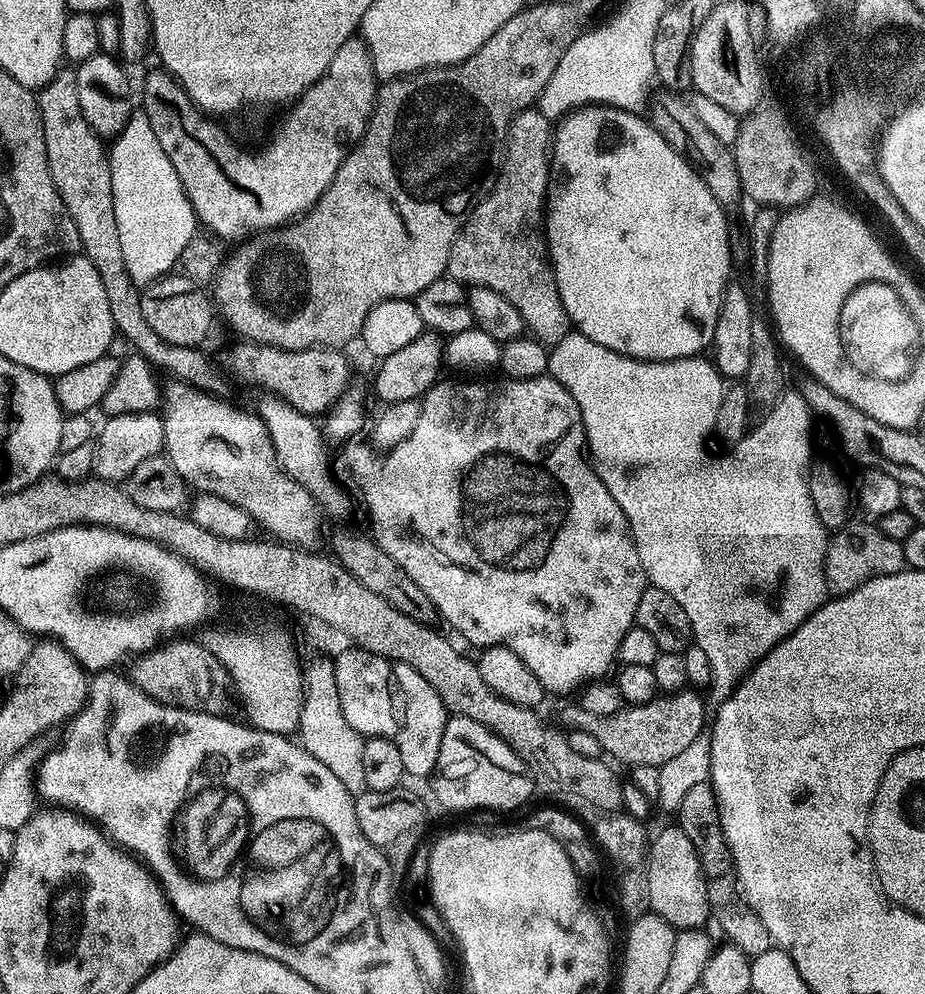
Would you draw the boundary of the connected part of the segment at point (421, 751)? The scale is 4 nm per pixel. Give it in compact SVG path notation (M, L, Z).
M348 646L340 657L335 657L334 663L342 714L346 714L346 720L354 726L354 730L358 730L365 738L381 736L394 742L394 746L398 746L398 754L402 754L404 771L409 777L431 777L436 771L438 752L442 746L442 734L450 715L442 698L438 698L434 686L430 686L430 682L426 682L426 678L422 678L418 670L405 664L397 664L373 652L365 652L363 648L355 646Z

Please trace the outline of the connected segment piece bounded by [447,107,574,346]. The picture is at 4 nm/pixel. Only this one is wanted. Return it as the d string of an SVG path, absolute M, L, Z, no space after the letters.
M535 107L525 108L519 112L508 127L508 143L504 150L504 162L500 165L500 173L494 182L494 186L490 190L490 194L485 196L471 212L468 213L468 220L462 226L462 230L456 236L454 246L450 250L450 258L448 259L447 275L453 276L455 280L465 286L474 288L489 288L498 294L502 294L502 298L506 298L506 302L510 302L518 310L518 314L524 320L524 327L535 339L539 340L545 346L551 346L562 342L562 338L566 338L569 332L573 331L574 325L571 318L566 314L566 306L562 306L562 298L558 294L558 282L556 275L552 269L552 261L548 255L548 237L546 235L546 201L548 199L548 181L550 179L550 169L552 167L552 142L554 139L553 121L547 120L539 110Z

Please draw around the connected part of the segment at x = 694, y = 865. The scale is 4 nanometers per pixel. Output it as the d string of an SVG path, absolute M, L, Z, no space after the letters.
M679 826L664 828L651 837L648 846L648 877L650 878L650 909L677 930L703 929L710 920L708 877L698 862L694 842L686 838Z

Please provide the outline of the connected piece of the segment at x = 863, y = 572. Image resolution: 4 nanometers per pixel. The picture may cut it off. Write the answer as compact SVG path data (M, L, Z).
M849 522L829 539L824 559L824 577L829 593L845 596L879 576L889 576L905 571L904 545L899 540L882 534L875 523Z

